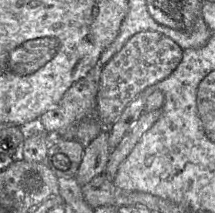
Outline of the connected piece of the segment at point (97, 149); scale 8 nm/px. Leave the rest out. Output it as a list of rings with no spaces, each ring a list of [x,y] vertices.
[[[104,129],[84,147],[82,161],[75,175],[80,186],[103,174],[110,155],[109,130]]]

